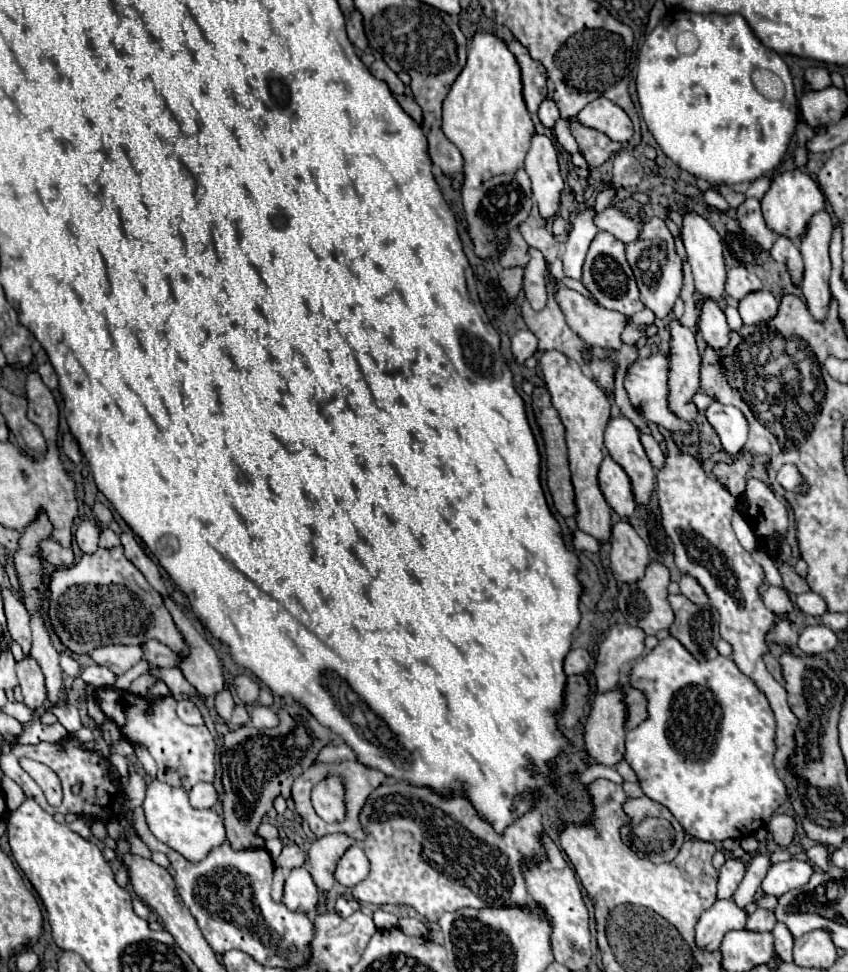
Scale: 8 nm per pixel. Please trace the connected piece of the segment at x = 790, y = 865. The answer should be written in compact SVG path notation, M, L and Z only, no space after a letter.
M792 859L792 861L786 861L786 863L776 863L766 873L766 877L762 881L762 891L766 895L780 897L780 895L808 883L812 873L814 873L814 869L806 861Z

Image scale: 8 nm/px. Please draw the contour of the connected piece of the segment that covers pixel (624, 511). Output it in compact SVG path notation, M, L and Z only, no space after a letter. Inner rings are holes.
M604 457L602 465L600 465L598 485L600 485L600 491L604 493L606 503L620 517L630 517L634 513L636 503L634 503L634 497L632 497L632 487L630 487L628 475L610 457Z

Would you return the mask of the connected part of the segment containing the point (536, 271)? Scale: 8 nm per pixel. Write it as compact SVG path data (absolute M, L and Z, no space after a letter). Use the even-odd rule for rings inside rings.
M532 247L530 249L530 263L524 269L524 293L534 311L540 311L546 307L546 283L544 283L544 271L546 271L546 259L544 255Z

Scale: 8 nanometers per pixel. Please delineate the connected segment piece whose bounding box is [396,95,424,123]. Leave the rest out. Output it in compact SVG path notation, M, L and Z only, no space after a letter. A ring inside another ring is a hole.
M398 95L396 101L400 103L400 107L402 107L416 123L422 123L422 121L424 121L424 119L422 119L422 109L418 107L418 103L416 103L410 95Z

